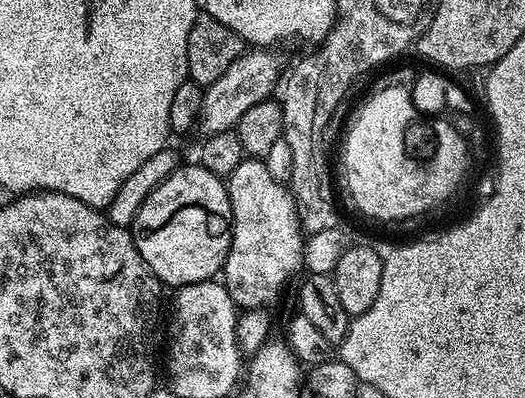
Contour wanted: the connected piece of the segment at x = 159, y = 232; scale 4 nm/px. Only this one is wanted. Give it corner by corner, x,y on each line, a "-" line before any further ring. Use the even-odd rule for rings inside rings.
199,164
184,166
147,196
131,227
132,240
158,283
166,282
172,288
216,279
233,239
233,213
226,183

